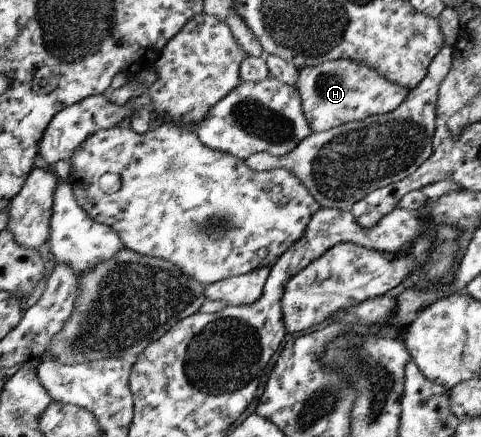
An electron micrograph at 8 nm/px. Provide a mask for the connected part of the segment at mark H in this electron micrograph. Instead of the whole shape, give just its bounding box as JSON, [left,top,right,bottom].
[295,60,408,133]

